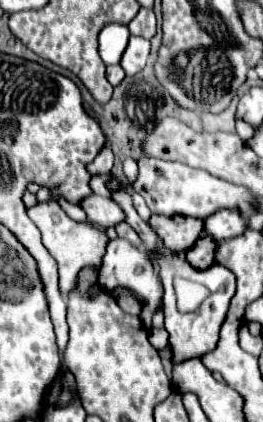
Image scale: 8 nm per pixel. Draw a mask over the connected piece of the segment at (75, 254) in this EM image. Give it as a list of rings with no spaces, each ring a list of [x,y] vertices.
[[[55,200],[37,202],[33,208],[27,210],[27,216],[41,230],[43,246],[47,248],[47,252],[55,258],[55,262],[59,266],[59,290],[61,290],[61,294],[69,294],[75,288],[77,274],[81,268],[101,266],[101,258],[103,258],[105,246],[107,246],[107,236],[103,232],[99,232],[97,228],[93,228],[89,222],[79,224],[79,222],[71,220]]]

